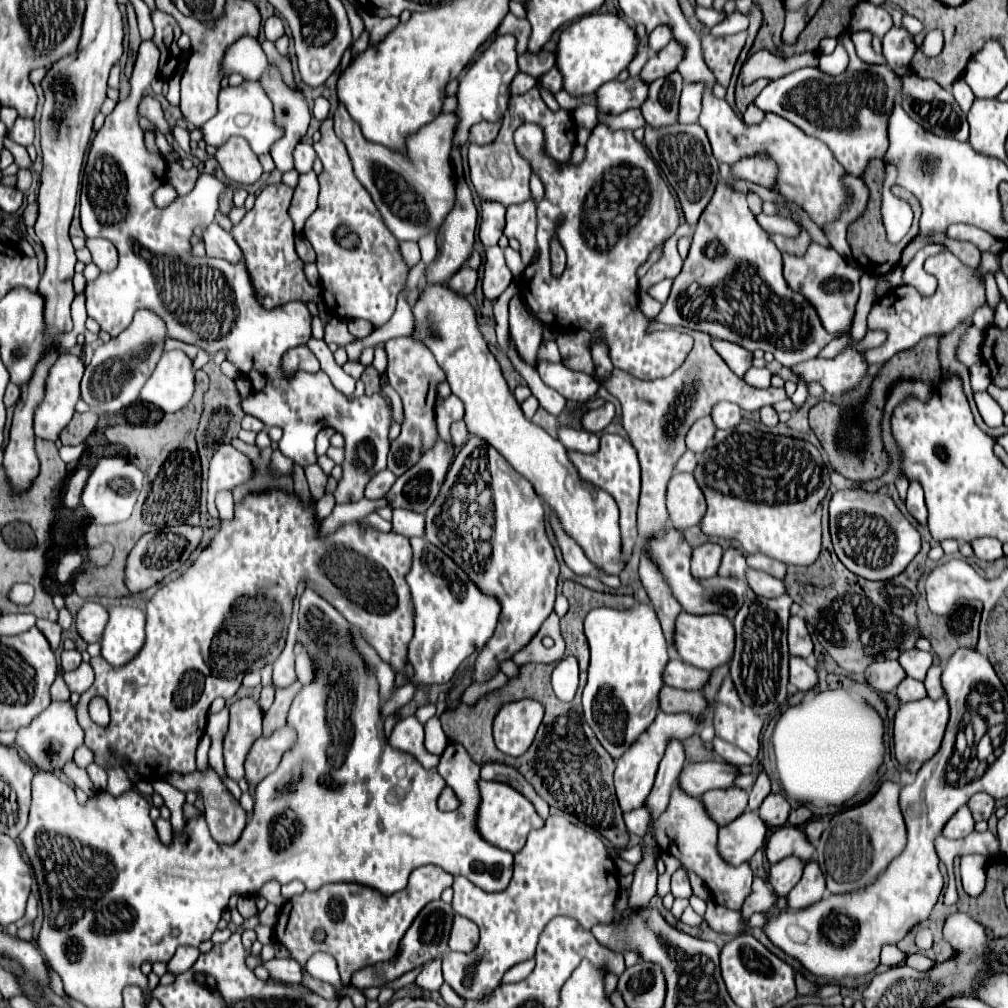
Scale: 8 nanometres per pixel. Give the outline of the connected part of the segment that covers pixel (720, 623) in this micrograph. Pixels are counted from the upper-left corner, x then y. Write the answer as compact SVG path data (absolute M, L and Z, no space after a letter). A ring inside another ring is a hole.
M682 612L676 622L674 646L678 650L678 656L686 664L692 664L702 670L714 670L730 662L730 656L734 652L734 626L730 620L726 620L726 616L716 616L716 614L694 616L694 614Z

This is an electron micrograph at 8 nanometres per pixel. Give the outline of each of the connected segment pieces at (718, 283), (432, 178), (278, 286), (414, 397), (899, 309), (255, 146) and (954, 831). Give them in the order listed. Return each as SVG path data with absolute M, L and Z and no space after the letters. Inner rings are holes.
M726 186L716 188L710 204L702 212L680 274L674 278L670 296L656 318L658 322L700 330L748 350L760 348L772 352L786 368L816 358L832 340L826 328L822 328L822 320L818 320L812 304L800 292L790 290L782 276L782 254L758 226L746 196ZM744 264L746 278L732 278Z
M340 104L334 112L334 130L346 144L348 156L354 166L356 178L370 192L376 208L380 210L388 230L398 240L418 240L430 230L438 230L446 214L454 206L454 178L450 164L450 148L458 126L458 114L440 114L436 120L426 124L420 132L410 136L408 154L400 154L380 144L368 142L360 126L350 118L348 110Z
M270 184L258 196L256 204L240 224L234 226L232 236L244 252L246 266L258 290L258 296L266 308L274 308L292 300L302 302L318 302L321 300L321 288L310 286L302 266L304 262L298 258L294 250L294 228L288 216L288 206L292 198L292 188L286 184Z
M392 338L386 342L386 354L388 354L388 378L390 386L400 394L404 404L404 424L400 436L392 442L390 454L388 454L388 470L392 470L396 476L402 476L408 468L412 468L420 458L424 450L424 434L432 432L432 444L436 442L436 394L438 384L446 380L446 375L440 366L436 364L432 352L412 340L412 338Z
M942 252L934 258L928 258L924 264L928 274L934 274L938 278L938 290L932 296L920 296L920 292L914 286L898 286L892 288L884 298L876 300L870 314L868 314L868 328L870 330L886 330L888 340L880 348L872 348L864 352L864 358L868 364L884 364L894 354L914 348L914 344L920 342L920 338L936 336L942 338L956 330L964 322L972 322L974 312L986 302L986 288L984 278L986 274L996 274L1000 270L998 256L992 252L982 252L982 260L978 268L966 268L952 252Z
M242 82L240 86L226 86L218 94L218 114L202 124L204 142L210 146L220 146L228 136L242 136L248 140L250 148L260 156L270 150L270 146L280 138L278 126L272 122L272 102L258 86L258 82Z
M962 806L952 818L950 822L944 826L944 836L948 838L964 838L974 830L974 818L970 816L970 808Z

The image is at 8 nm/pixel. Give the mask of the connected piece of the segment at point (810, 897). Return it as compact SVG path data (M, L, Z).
M810 860L810 864L806 864L804 868L802 880L796 884L796 888L790 890L790 894L786 896L786 902L790 910L802 910L818 902L824 894L826 894L826 884L824 884L822 870L814 860Z

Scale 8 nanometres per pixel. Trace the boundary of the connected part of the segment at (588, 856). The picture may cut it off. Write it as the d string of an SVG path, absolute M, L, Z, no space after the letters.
M550 816L540 830L528 834L526 846L514 856L514 876L510 886L504 892L484 892L482 888L474 886L468 878L454 878L454 900L452 908L456 914L466 916L480 928L480 942L474 952L460 954L460 952L446 952L442 956L442 974L444 982L452 986L452 990L464 1000L482 1000L500 986L502 976L518 962L534 958L536 942L544 926L554 916L572 916L576 918L586 930L594 924L610 924L614 920L614 900L618 900L620 884L618 884L618 870L608 854L606 844L592 832L574 826L562 816Z

